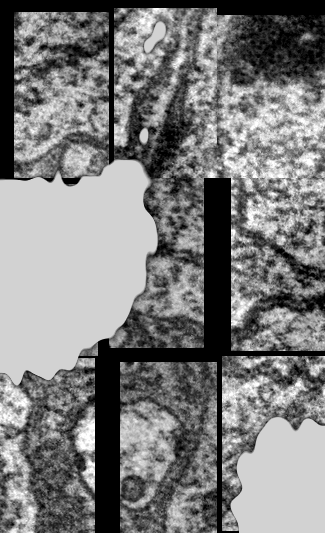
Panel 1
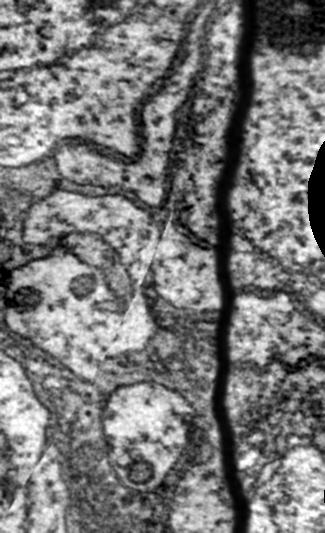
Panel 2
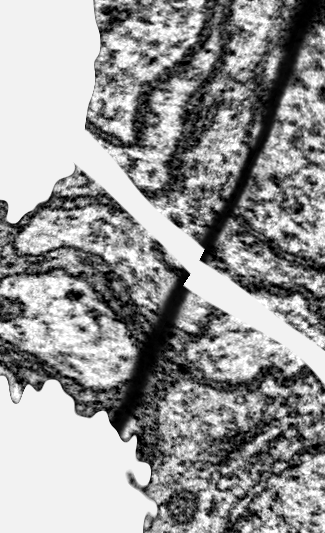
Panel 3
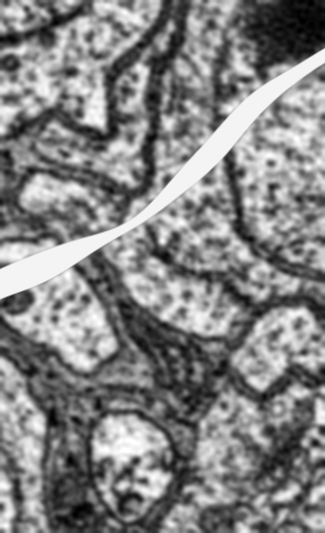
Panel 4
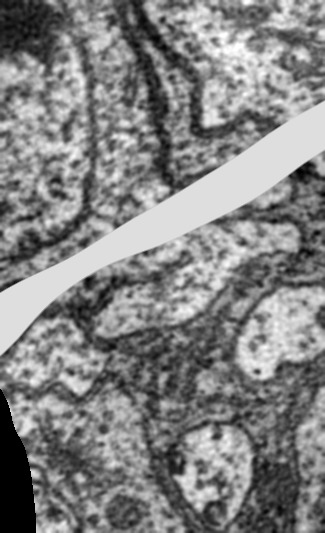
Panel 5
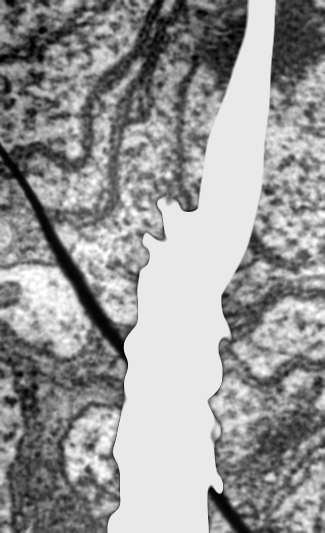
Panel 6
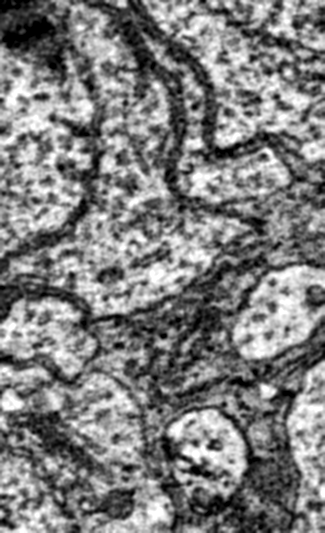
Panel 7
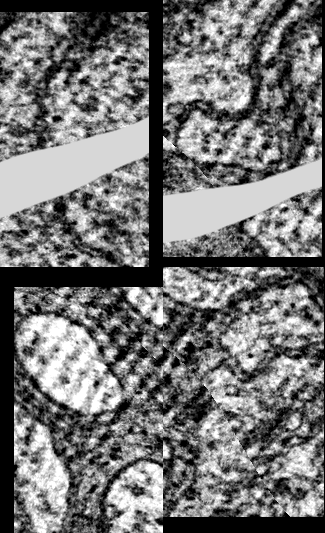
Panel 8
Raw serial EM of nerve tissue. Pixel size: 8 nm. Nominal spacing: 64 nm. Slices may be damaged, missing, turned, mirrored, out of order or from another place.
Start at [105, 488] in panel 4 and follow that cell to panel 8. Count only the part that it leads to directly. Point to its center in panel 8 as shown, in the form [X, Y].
[132, 502]

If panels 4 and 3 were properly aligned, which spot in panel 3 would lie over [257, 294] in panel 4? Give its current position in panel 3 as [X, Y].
[247, 272]

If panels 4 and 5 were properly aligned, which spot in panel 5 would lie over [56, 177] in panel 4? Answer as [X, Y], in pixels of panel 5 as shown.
[273, 213]

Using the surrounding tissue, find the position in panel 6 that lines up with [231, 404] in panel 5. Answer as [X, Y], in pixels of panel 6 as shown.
[93, 384]

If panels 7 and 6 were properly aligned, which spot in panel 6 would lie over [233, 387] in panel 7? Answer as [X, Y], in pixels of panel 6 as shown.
[78, 386]

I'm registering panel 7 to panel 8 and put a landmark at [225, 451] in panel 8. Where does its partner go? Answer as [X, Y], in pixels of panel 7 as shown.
[115, 432]

